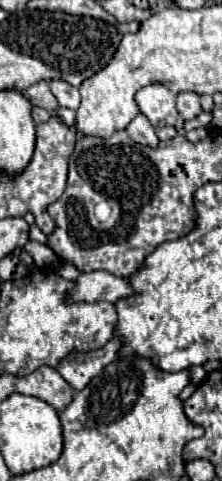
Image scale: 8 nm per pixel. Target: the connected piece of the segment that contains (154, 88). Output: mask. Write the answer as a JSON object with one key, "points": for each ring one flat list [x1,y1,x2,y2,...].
{"points":[[159,83,147,85,137,91,135,101,153,127,169,125,177,131,183,131,185,121,175,109,175,93,167,91,167,87]]}

